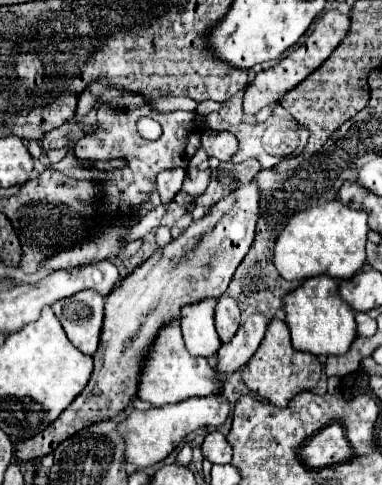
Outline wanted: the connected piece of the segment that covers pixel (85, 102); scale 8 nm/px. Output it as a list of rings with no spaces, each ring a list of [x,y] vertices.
[[[86,88],[86,90],[80,94],[80,98],[78,98],[78,110],[76,110],[76,116],[80,118],[80,116],[88,114],[90,110],[92,110],[92,98],[90,98],[90,88]]]

